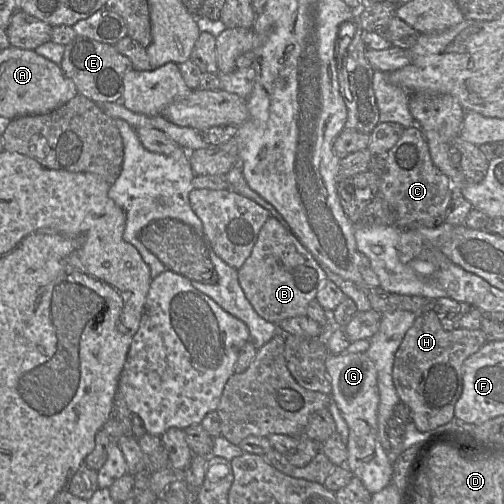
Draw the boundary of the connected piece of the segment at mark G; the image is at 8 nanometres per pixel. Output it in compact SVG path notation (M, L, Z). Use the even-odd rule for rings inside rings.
M366 352L331 354L326 359L326 371L331 381L331 398L337 404L349 428L347 468L359 478L371 493L381 491L392 482L392 461L378 438L379 391L374 362Z

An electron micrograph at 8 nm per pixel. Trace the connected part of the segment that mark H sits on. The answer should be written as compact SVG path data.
M434 309L417 316L394 359L392 376L397 394L400 401L410 407L412 422L421 432L434 430L455 417L455 405L463 390L462 365L486 343L481 329L447 331L440 320L441 316Z

